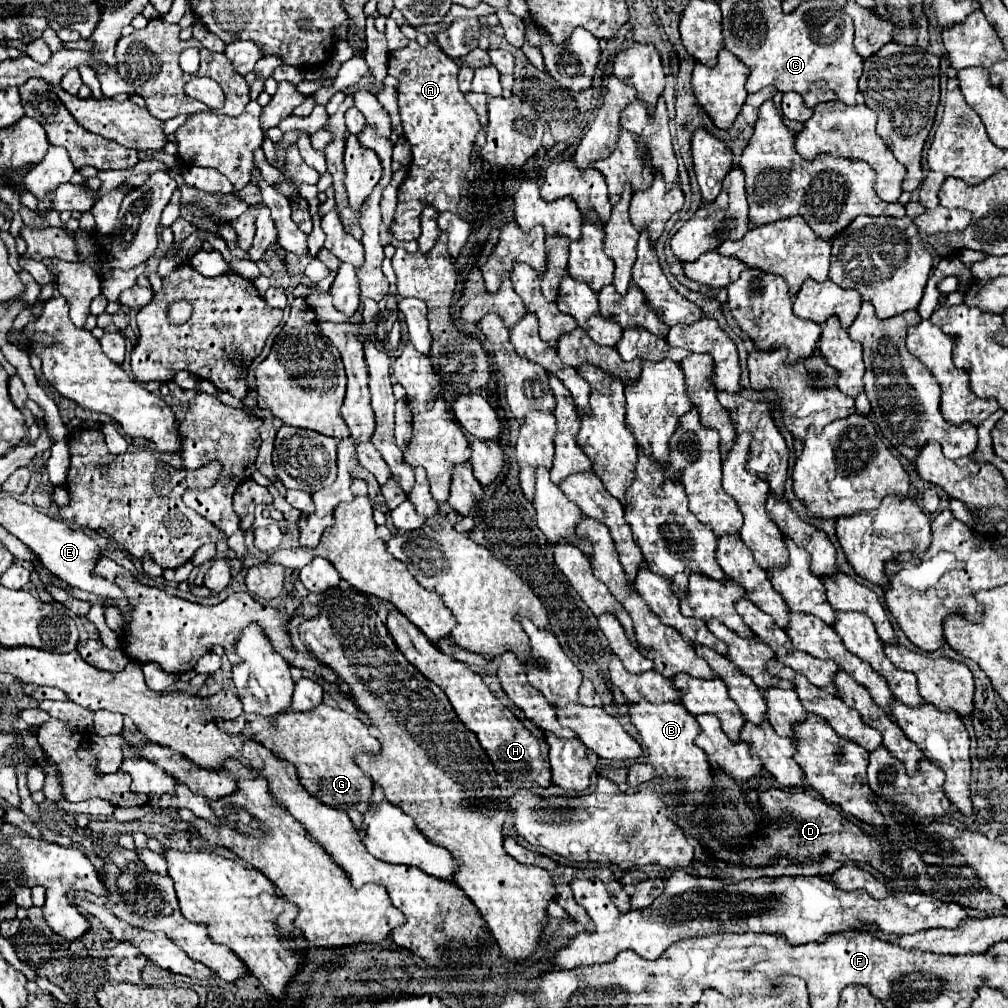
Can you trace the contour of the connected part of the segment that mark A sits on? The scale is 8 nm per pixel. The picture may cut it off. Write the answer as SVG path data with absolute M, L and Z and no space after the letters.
M412 40L406 48L394 50L388 56L388 74L398 78L398 112L404 136L414 156L406 180L398 188L398 206L392 222L396 240L408 242L420 236L420 214L424 206L434 206L438 212L458 212L456 206L460 200L472 198L472 194L460 194L460 190L468 188L472 146L482 126L478 114L458 90L458 70L458 64L440 52L434 42L420 46Z

